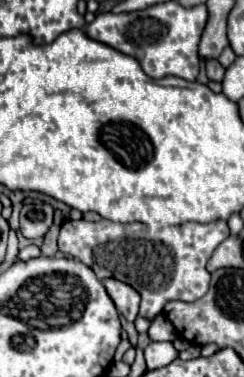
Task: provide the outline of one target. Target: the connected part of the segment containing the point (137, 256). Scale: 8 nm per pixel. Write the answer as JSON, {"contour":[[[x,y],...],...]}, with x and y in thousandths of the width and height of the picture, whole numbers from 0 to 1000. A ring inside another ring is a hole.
{"contour":[[[279,584],[246,605],[238,663],[344,695],[410,743],[475,737],[557,764],[582,785],[574,838],[623,849],[689,801],[795,801],[852,775],[861,721],[844,716],[844,695],[877,658],[926,631],[934,594],[918,584],[877,584],[852,594],[762,589],[680,599],[664,610],[615,610],[582,589],[492,594],[459,584]]]}

